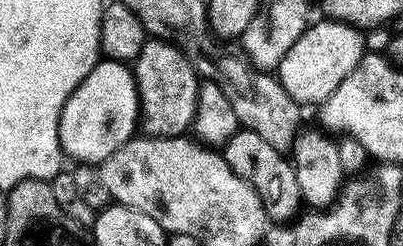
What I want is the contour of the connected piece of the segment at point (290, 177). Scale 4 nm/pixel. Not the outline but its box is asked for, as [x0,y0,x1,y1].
[222,130,301,222]

